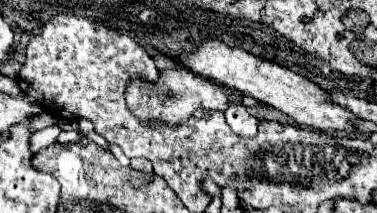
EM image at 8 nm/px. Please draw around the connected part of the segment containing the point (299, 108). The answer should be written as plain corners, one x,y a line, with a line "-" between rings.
218,39
204,41
196,49
196,53
182,57
180,63
184,67
188,67
190,71
194,71
196,75
222,83
244,95
252,95
260,103
270,105
270,107
278,109
280,113
292,117
298,125
308,125
318,131
348,131
348,133
358,131
358,127
356,127
358,117
350,109
330,101
330,95
322,87
314,85
312,81
308,81
306,77
302,77
298,73
292,73
290,69
286,69
282,65
254,57
240,49
230,49
228,45
224,45

